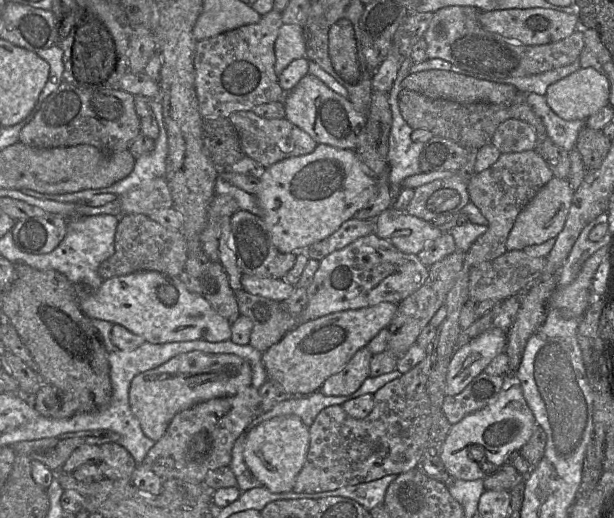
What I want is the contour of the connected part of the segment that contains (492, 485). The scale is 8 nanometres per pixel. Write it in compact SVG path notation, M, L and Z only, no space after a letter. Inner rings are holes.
M472 449L471 456L478 461L482 470L489 476L484 479L485 490L507 490L510 491L526 476L520 474L512 464L505 463L500 468L494 468L494 465L485 460L482 450Z

